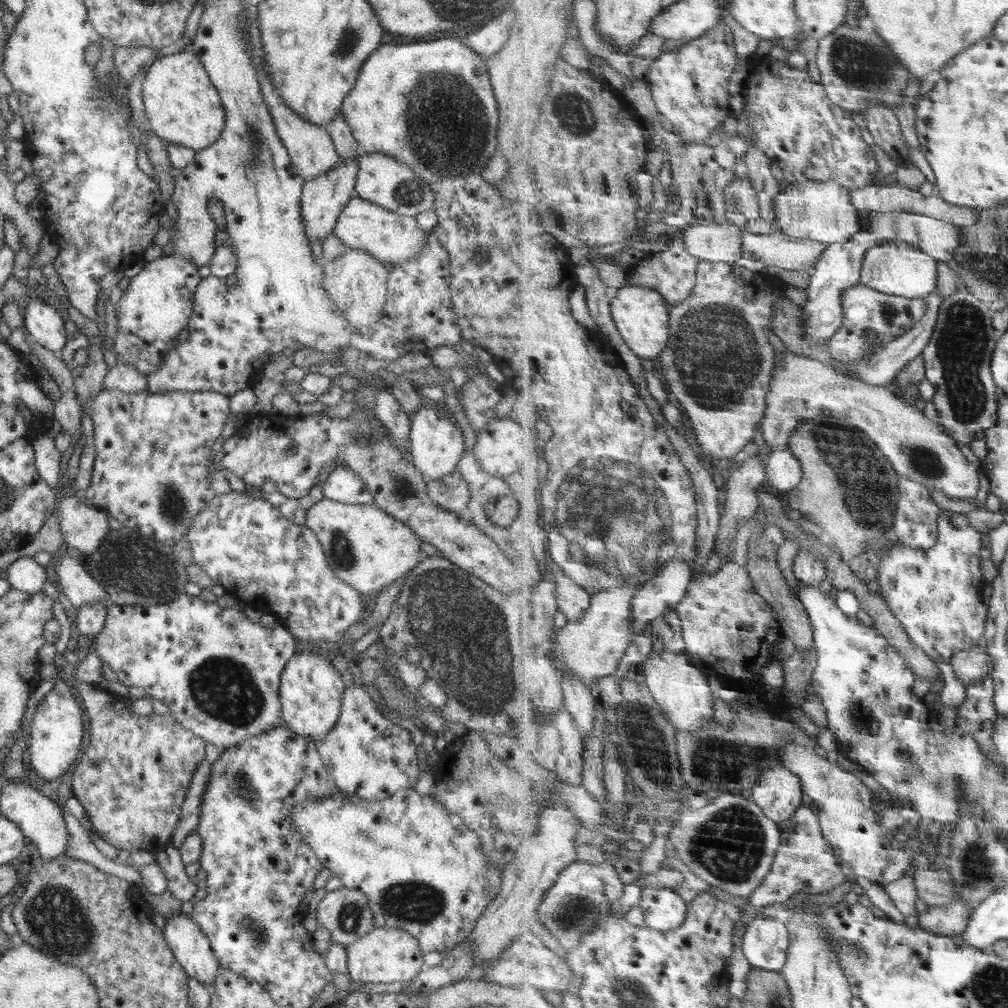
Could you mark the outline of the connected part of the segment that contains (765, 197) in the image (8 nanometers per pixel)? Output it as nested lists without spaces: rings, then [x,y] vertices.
[[[754,146],[745,162],[749,169],[749,178],[756,186],[761,202],[761,214],[766,220],[778,225],[778,211],[776,211],[776,200],[782,192],[780,181],[774,178],[774,170],[772,170],[773,161],[758,146]]]

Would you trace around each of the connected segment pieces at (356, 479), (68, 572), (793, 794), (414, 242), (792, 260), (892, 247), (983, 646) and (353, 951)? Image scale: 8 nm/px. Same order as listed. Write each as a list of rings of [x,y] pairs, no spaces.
[[[338,465],[323,484],[323,495],[327,499],[344,504],[372,505],[374,497],[368,485],[348,465]]]
[[[67,550],[55,568],[59,590],[72,603],[73,612],[86,603],[107,602],[106,591],[86,570],[82,558],[79,553]]]
[[[780,764],[768,767],[760,775],[752,800],[764,810],[765,816],[782,824],[790,821],[803,806],[804,794],[801,776]]]
[[[355,195],[338,215],[333,233],[350,249],[362,249],[374,255],[388,268],[402,265],[408,259],[414,258],[414,255],[418,255],[418,251],[422,251],[426,243],[426,232],[418,228],[417,220],[413,216],[402,216],[397,212],[390,212]]]
[[[744,230],[744,254],[760,256],[768,265],[788,270],[802,270],[804,265],[817,266],[828,249],[826,242],[800,239],[778,231],[772,234],[752,234]]]
[[[896,238],[887,239],[867,252],[861,283],[892,296],[927,298],[938,290],[938,276],[940,276],[938,268],[940,268],[938,258],[924,252],[918,246]]]
[[[980,643],[970,650],[958,653],[951,661],[960,680],[970,686],[990,676],[990,657],[987,643]]]
[[[375,927],[371,932],[352,942],[346,949],[348,973],[352,981],[372,984],[390,984],[414,980],[425,967],[420,944],[408,932],[401,929]]]

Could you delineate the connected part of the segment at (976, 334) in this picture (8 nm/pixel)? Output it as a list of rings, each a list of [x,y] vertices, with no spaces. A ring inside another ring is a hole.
[[[963,287],[958,294],[946,297],[944,302],[933,340],[924,352],[927,379],[936,386],[934,403],[940,414],[941,424],[954,440],[970,445],[978,440],[978,432],[999,426],[1001,391],[993,376],[993,360],[1002,335],[995,328],[996,313],[990,310],[989,302],[978,298],[970,288]]]

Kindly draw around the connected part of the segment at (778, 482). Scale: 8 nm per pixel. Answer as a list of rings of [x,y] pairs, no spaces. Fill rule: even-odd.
[[[790,448],[774,451],[769,459],[767,477],[772,491],[792,491],[804,480],[804,465]]]

